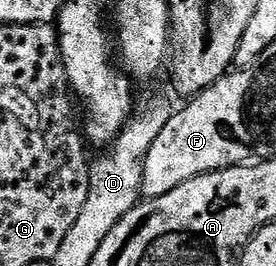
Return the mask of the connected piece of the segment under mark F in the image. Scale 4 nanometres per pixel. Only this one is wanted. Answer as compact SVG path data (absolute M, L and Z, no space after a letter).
M253 66L225 74L201 94L192 95L178 114L170 113L167 125L163 127L163 132L159 132L159 136L155 136L155 144L151 144L151 152L147 152L147 160L143 164L141 192L146 199L167 196L167 192L179 188L179 184L187 180L195 180L195 176L221 170L221 98L253 98Z

